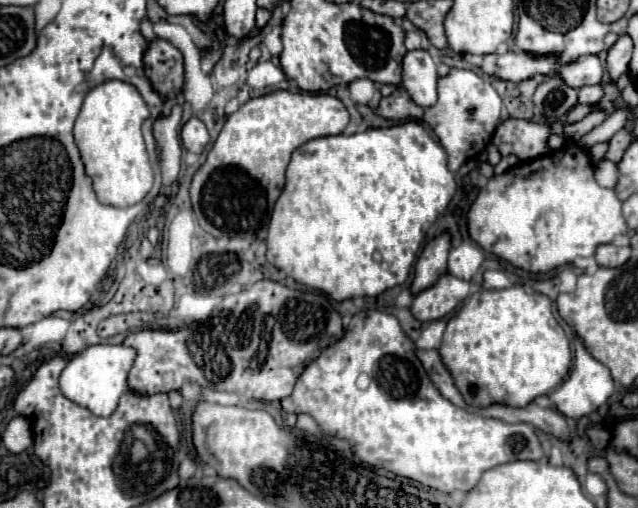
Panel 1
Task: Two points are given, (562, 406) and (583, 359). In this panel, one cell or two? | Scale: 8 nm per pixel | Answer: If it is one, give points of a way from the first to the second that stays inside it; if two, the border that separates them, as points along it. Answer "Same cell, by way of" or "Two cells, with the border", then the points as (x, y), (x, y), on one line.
Same cell, by way of (567, 406), (571, 396)

